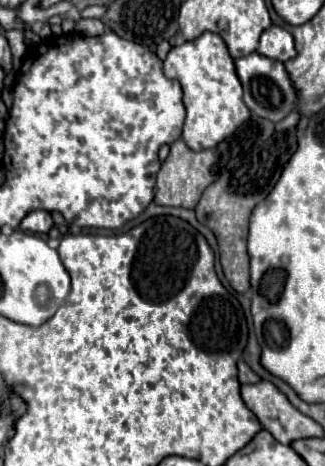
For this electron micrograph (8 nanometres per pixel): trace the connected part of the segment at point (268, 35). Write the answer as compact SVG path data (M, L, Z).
M271 25L263 31L257 53L275 61L289 61L297 55L297 51L293 49L293 37L277 25Z

